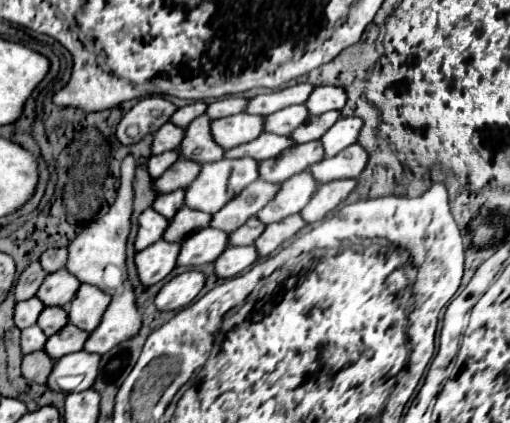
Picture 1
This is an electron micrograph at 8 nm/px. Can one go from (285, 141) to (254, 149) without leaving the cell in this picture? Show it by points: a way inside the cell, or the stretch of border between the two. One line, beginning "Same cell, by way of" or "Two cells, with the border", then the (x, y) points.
Same cell, by way of (269, 144)

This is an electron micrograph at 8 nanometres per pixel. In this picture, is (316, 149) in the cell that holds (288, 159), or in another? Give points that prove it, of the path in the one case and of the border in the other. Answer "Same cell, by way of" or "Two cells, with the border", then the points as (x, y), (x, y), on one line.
Same cell, by way of (304, 155)

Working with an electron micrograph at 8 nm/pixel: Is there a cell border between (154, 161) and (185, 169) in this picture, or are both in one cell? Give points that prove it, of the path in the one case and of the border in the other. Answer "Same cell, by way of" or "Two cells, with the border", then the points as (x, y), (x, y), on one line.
Two cells, with the border (152, 179), (160, 178), (165, 173), (165, 170), (168, 170), (180, 157)

